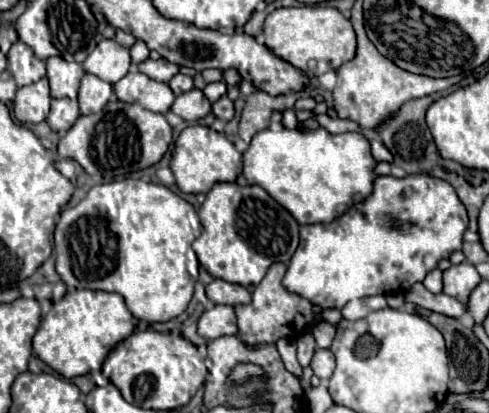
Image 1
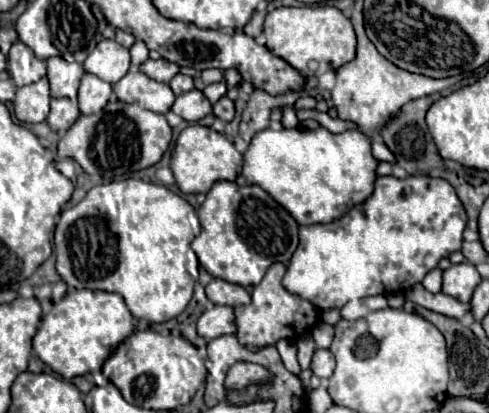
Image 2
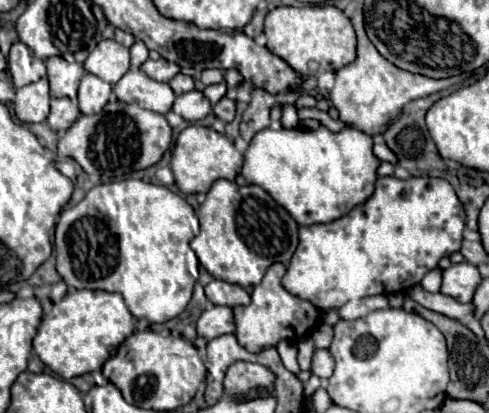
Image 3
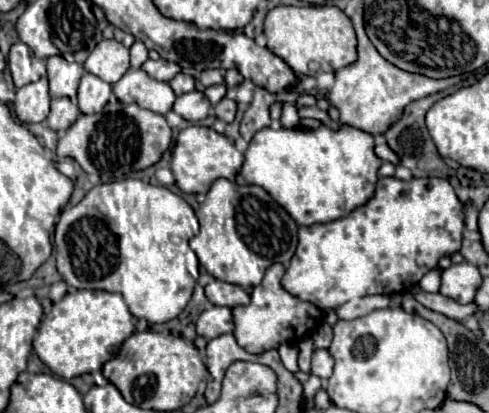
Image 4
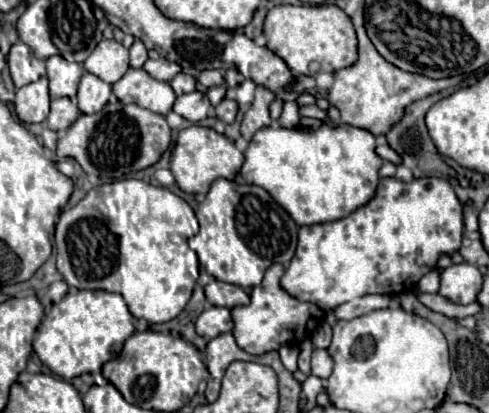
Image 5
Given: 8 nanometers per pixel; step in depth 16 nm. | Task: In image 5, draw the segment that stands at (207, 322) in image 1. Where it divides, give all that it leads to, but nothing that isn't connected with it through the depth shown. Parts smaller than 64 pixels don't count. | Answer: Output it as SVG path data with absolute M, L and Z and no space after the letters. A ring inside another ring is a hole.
M212 306L210 310L204 310L196 320L196 332L198 332L198 336L202 336L206 340L232 332L232 328L234 328L232 314L224 306Z

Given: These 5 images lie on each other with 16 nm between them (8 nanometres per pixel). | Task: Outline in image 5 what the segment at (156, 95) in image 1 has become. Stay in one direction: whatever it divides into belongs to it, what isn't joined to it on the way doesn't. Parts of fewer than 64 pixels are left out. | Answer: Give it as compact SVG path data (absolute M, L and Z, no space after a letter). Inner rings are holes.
M130 68L116 84L112 84L112 92L122 104L136 102L138 106L162 116L172 110L172 104L176 100L176 94L172 92L168 82L152 80L142 68Z

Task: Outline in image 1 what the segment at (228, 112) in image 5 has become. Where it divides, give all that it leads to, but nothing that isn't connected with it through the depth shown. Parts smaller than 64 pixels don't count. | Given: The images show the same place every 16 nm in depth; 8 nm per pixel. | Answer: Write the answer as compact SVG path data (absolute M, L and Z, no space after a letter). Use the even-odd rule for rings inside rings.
M224 94L224 96L220 96L220 98L218 98L218 102L214 102L214 104L212 104L212 114L214 114L216 118L224 120L224 122L232 120L232 116L234 116L232 100L230 100L226 94Z

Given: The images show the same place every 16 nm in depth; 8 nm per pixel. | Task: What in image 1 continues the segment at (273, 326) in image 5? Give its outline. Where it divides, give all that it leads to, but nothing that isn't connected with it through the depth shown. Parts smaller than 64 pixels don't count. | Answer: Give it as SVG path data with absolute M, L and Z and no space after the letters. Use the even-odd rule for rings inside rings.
M282 262L272 264L264 280L254 288L252 302L246 306L236 306L238 336L242 342L254 346L262 342L276 342L278 338L296 338L312 322L312 304L282 286L284 274L286 266Z

